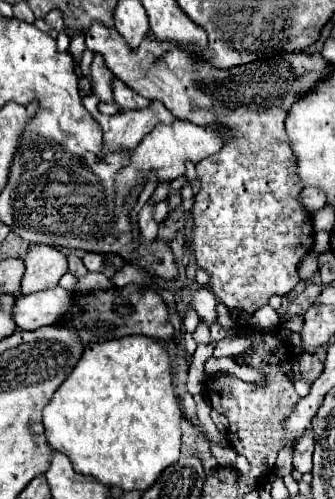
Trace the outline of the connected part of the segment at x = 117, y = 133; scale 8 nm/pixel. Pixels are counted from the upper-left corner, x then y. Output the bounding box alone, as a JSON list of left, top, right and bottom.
[82,93,174,153]

